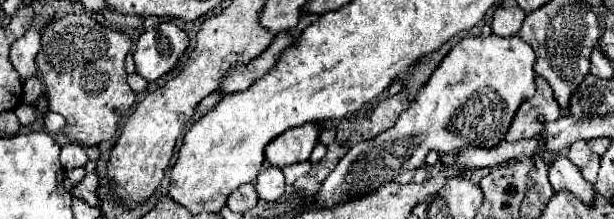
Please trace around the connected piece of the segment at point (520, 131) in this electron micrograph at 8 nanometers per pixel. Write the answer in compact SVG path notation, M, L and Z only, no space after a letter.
M536 77L536 93L524 101L510 125L506 141L514 143L520 139L540 139L544 135L544 123L560 117L560 105L544 77Z

